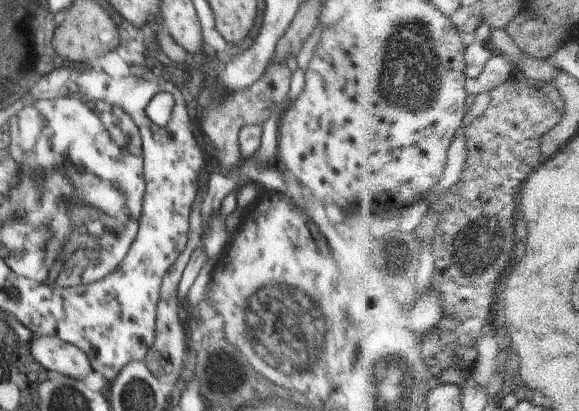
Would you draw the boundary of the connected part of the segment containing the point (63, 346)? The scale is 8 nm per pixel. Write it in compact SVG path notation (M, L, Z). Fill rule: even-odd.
M34 335L30 342L32 356L52 374L60 374L85 381L94 371L90 359L73 344L50 335Z

